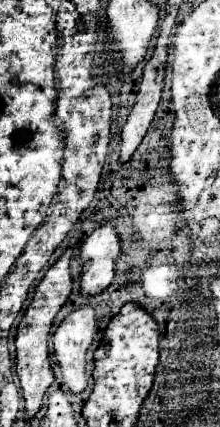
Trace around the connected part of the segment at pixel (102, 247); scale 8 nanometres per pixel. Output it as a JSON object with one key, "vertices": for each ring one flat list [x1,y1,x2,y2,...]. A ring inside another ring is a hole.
{"vertices":[[111,222,95,230,81,246,81,292,103,292,115,276,115,264,121,256,121,238]]}

